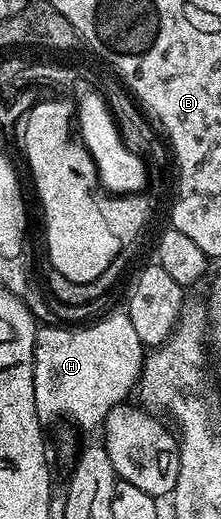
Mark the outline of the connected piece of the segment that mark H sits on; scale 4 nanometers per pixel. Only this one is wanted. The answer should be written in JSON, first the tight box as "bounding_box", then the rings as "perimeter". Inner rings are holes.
{"bounding_box":[35,313,145,431],"perimeter":[[[112,313],[103,319],[88,322],[86,325],[39,325],[35,329],[35,404],[39,422],[50,425],[54,419],[64,415],[72,419],[83,431],[102,428],[107,415],[114,407],[120,406],[127,394],[136,390],[139,375],[143,371],[145,348],[133,321],[125,313]]]}

